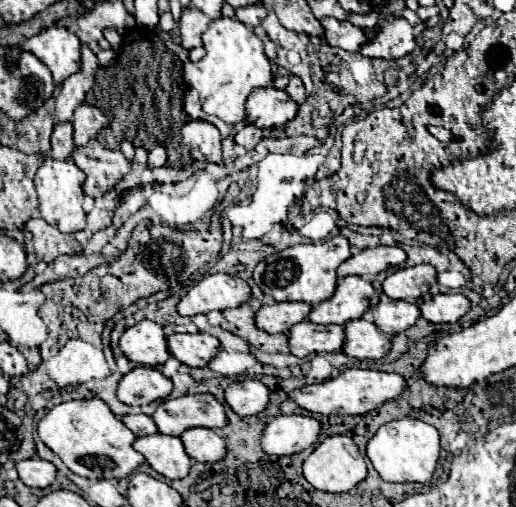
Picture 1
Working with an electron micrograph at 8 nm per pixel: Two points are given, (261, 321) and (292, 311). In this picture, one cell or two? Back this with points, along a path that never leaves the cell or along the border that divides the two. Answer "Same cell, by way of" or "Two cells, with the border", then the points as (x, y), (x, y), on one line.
Same cell, by way of (265, 322), (282, 309)

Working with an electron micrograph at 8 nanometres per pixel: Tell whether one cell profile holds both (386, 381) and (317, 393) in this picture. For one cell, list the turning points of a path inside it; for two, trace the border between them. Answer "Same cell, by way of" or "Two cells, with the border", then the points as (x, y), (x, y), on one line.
Same cell, by way of (339, 387)

